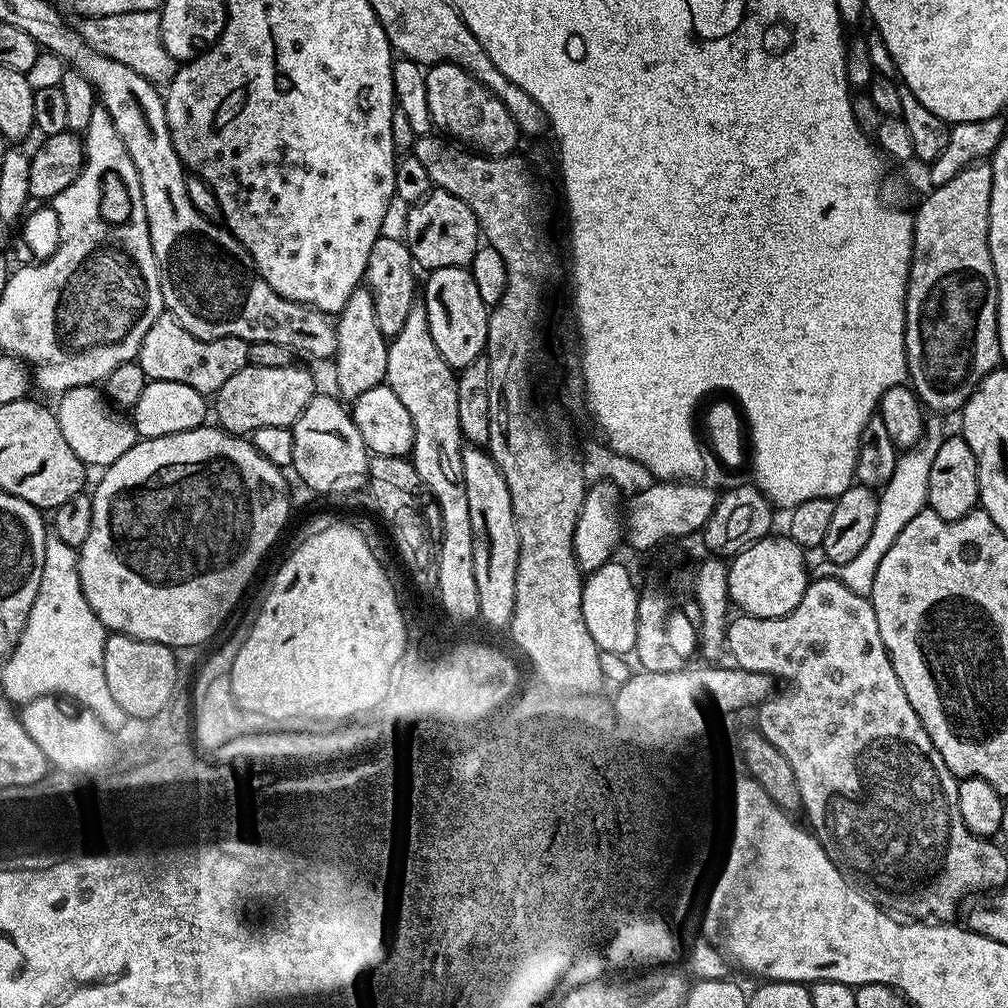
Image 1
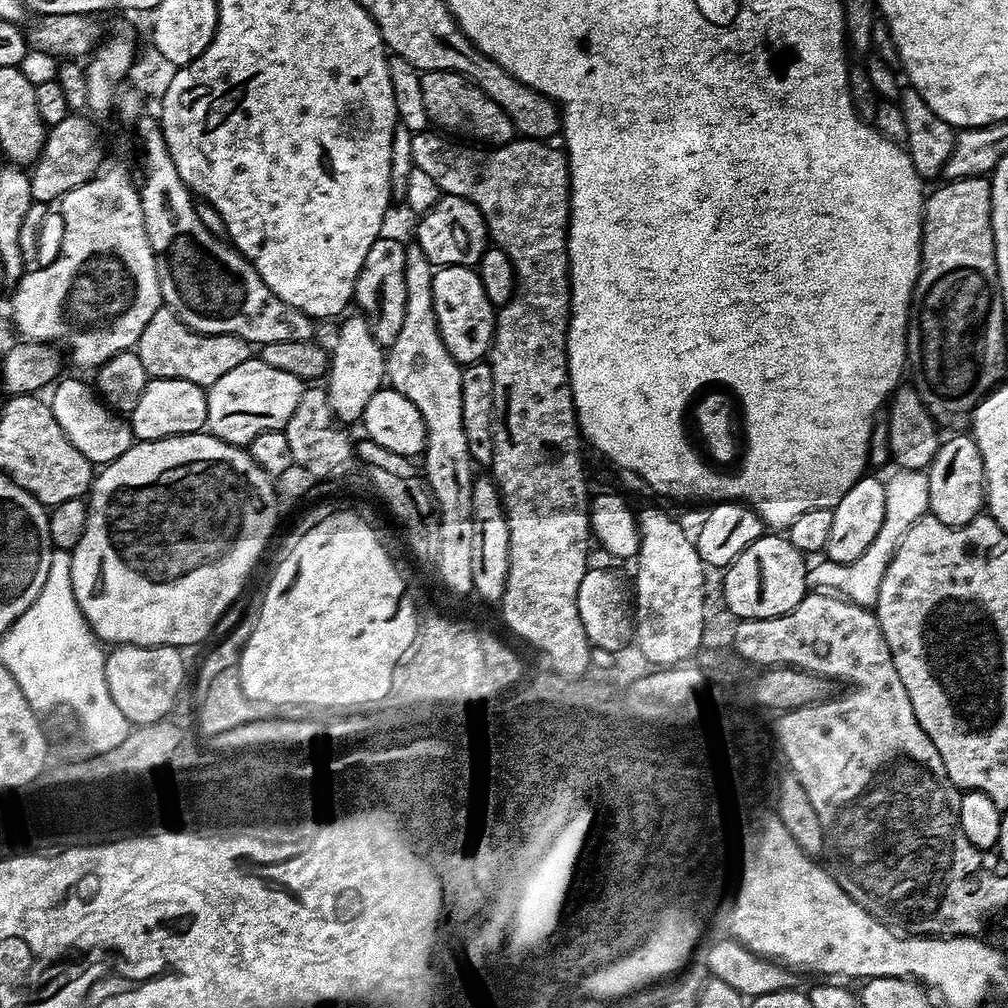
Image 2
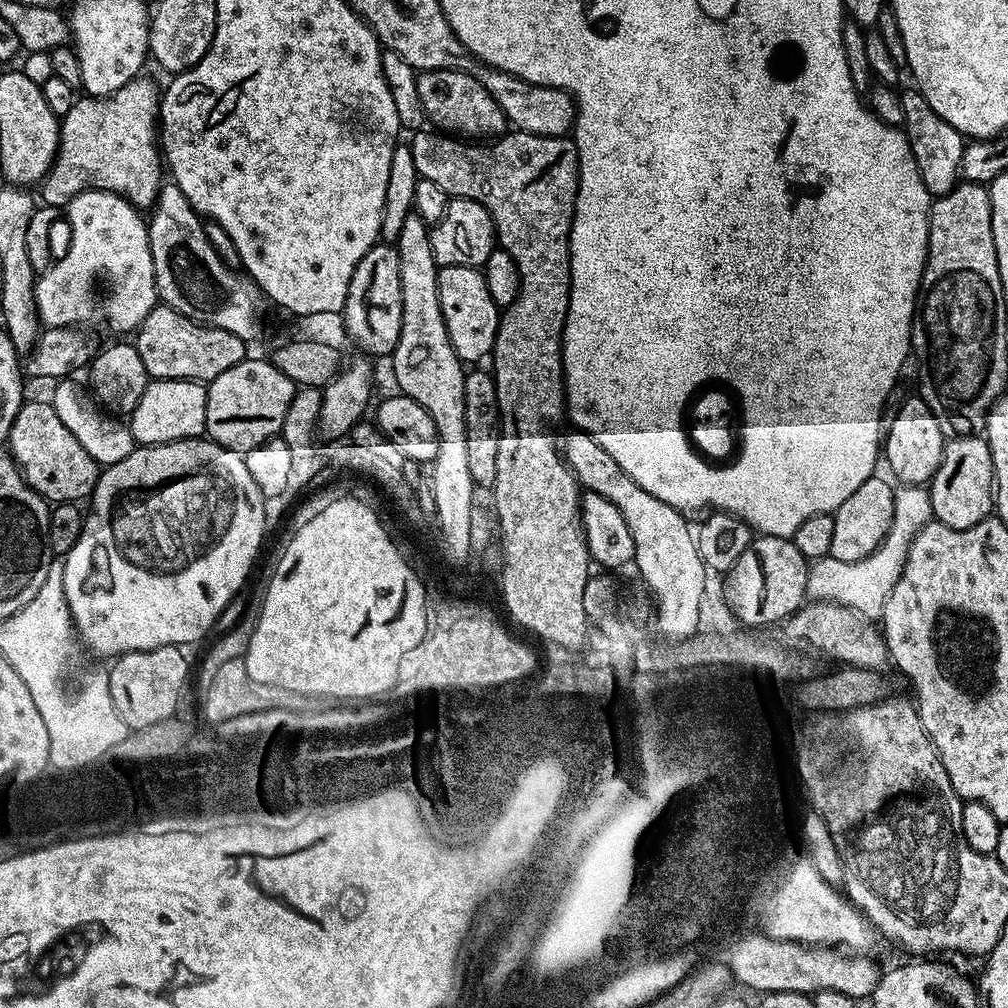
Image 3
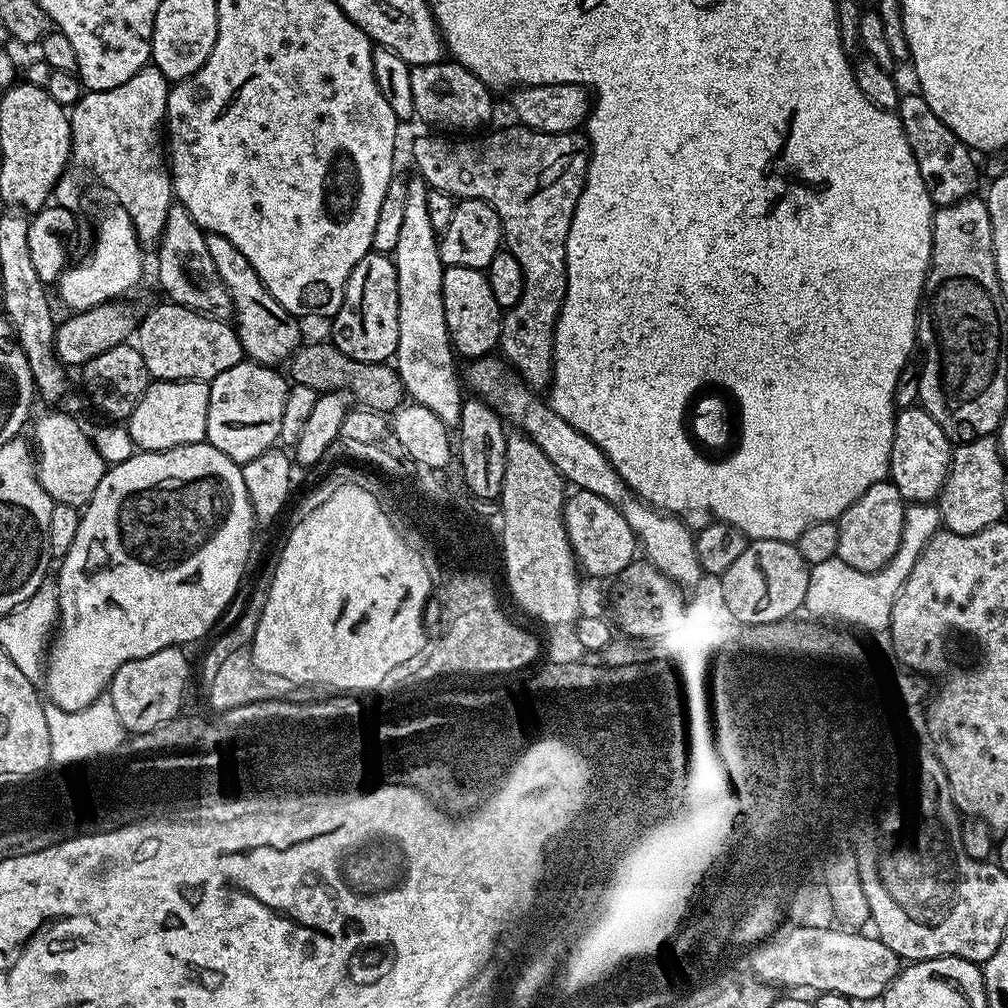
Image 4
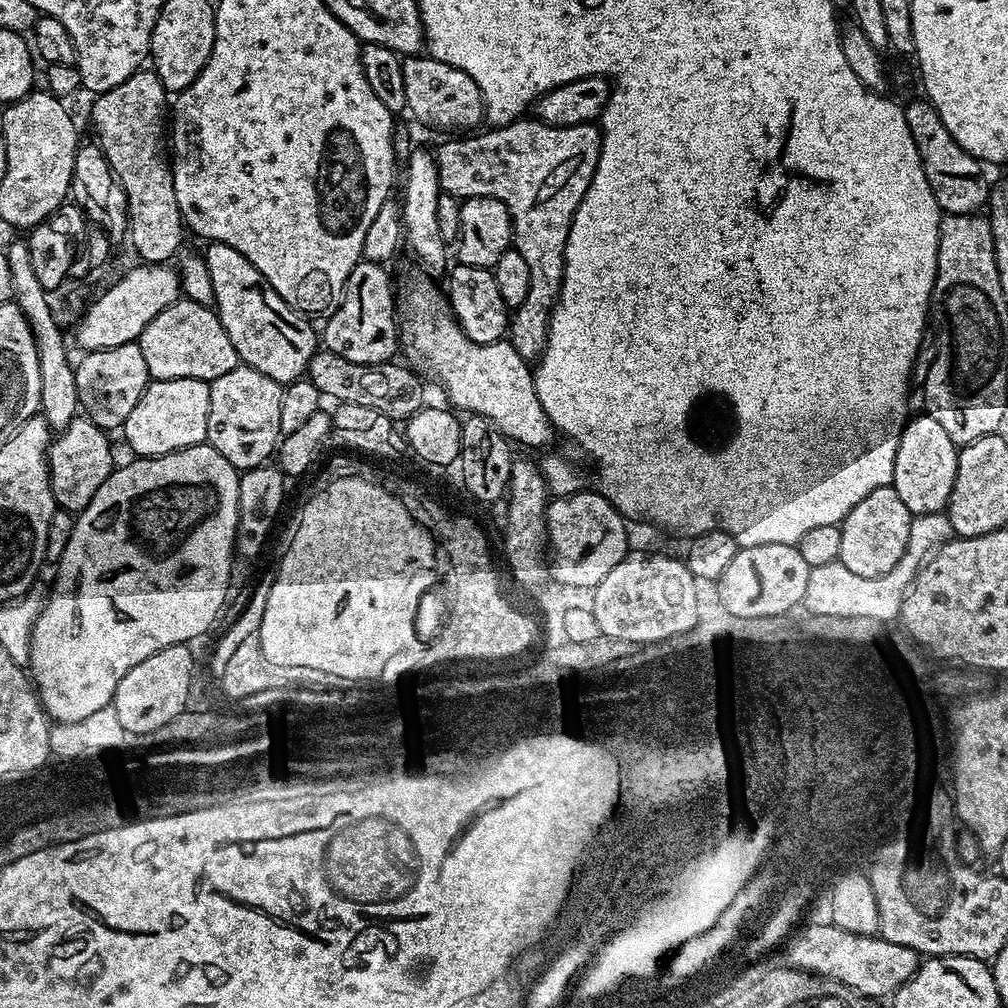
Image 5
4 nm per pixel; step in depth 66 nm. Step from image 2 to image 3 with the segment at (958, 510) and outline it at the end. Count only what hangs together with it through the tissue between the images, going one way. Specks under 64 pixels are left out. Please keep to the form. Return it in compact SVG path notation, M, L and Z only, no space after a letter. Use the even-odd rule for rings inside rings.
M960 434L957 440L949 439L944 446L942 462L932 475L932 515L954 530L966 530L989 519L994 512L996 475L987 439Z

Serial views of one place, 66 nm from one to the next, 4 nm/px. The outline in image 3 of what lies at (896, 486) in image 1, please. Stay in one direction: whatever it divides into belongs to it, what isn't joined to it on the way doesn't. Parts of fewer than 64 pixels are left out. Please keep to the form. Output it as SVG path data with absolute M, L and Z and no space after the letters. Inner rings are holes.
M910 484L896 488L894 518L886 538L866 558L858 562L838 562L838 558L826 555L821 560L811 561L806 578L805 597L809 601L829 600L842 606L850 606L866 617L883 617L886 598L898 582L906 566L912 540L933 519L932 493L927 487Z

